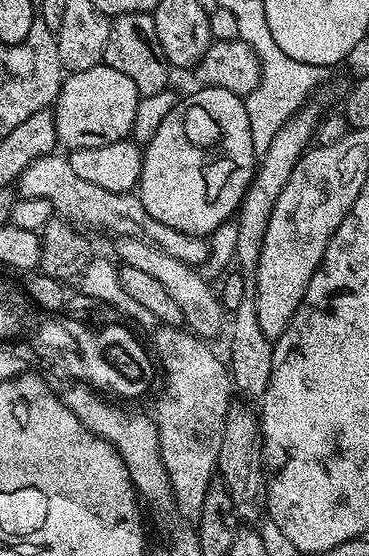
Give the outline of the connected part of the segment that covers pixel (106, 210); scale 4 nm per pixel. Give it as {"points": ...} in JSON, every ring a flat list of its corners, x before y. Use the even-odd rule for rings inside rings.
{"points":[[59,152,42,155,28,164,17,179,18,193,25,198,40,198,53,204,56,215,68,219,80,218,91,226,105,226,113,230,117,236,124,238,147,239,147,222,155,226,157,216,149,216,145,204,139,199,138,193,109,192,106,188,97,188,97,184,89,184,73,172,66,157]]}

